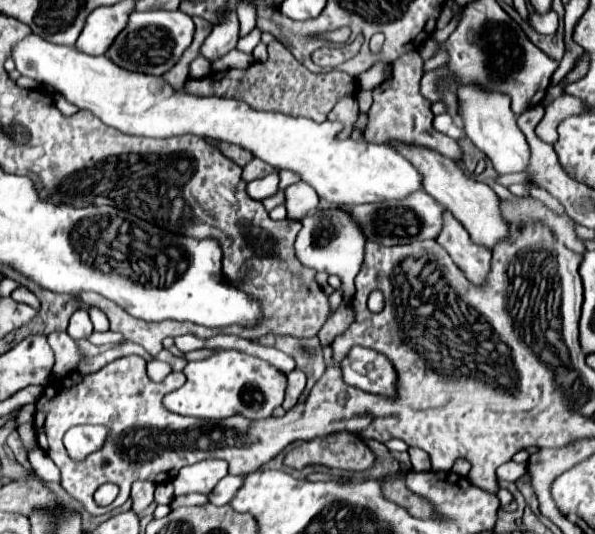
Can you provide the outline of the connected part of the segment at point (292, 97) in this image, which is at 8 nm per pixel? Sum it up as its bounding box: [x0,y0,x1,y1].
[184,41,356,121]

